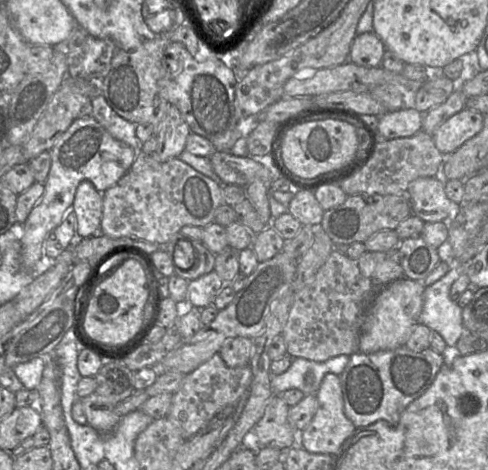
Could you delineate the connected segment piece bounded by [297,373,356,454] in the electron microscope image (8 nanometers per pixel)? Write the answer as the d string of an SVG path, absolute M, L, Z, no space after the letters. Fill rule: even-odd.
M327 373L316 392L317 411L308 426L298 432L298 445L312 453L336 454L342 444L355 432L356 427L344 412L340 376Z

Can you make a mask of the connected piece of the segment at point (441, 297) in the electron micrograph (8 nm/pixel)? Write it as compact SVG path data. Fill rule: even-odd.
M453 263L446 275L424 290L424 303L418 323L438 332L449 347L456 346L465 331L463 308L450 298L450 288L465 271L465 267Z

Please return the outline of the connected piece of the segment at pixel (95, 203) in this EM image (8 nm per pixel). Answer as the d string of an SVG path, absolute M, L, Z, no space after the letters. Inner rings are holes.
M83 180L79 183L72 204L72 211L76 216L77 239L89 238L98 233L102 203L102 193L90 181Z

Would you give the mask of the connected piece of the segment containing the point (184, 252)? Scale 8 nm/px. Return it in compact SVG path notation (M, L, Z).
M180 231L165 246L161 246L161 249L169 255L174 275L187 281L195 280L214 270L215 254L202 241L185 236Z

